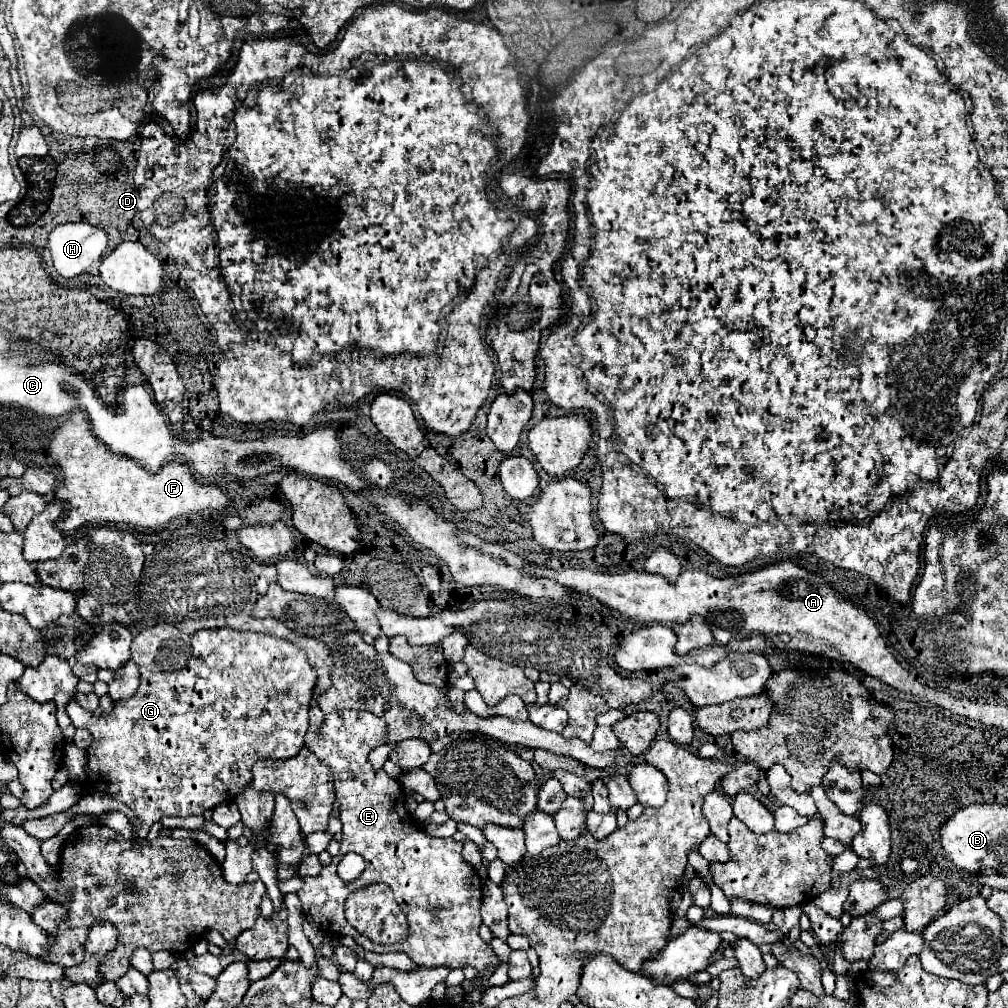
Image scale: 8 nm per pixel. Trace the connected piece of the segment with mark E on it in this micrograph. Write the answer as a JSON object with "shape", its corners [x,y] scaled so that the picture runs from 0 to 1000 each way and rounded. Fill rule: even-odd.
{"shape":[[[329,705],[327,709],[321,711],[321,717],[317,719],[317,725],[310,725],[306,723],[302,735],[304,741],[317,753],[323,755],[329,765],[331,765],[331,777],[333,777],[333,793],[337,797],[337,814],[339,814],[339,834],[337,834],[337,848],[329,850],[329,856],[319,860],[319,864],[313,870],[302,870],[302,878],[300,882],[294,886],[298,896],[300,896],[300,904],[304,910],[308,910],[312,916],[315,916],[319,920],[319,924],[323,928],[347,928],[357,939],[361,939],[363,943],[371,943],[371,945],[387,945],[387,943],[399,943],[403,945],[413,957],[417,959],[435,959],[435,957],[446,957],[448,961],[452,959],[470,959],[472,963],[478,963],[482,959],[492,961],[496,957],[494,949],[490,947],[488,939],[482,938],[478,934],[478,930],[474,928],[474,920],[478,916],[476,910],[476,894],[478,894],[478,874],[472,866],[472,862],[464,856],[460,856],[458,852],[458,836],[450,834],[448,830],[429,830],[423,828],[419,820],[415,820],[409,813],[409,809],[403,803],[403,795],[401,795],[401,785],[399,779],[385,771],[381,763],[371,763],[365,755],[365,747],[375,741],[381,739],[385,733],[385,721],[383,715],[379,715],[379,711],[373,711],[371,707],[365,705]],[[351,844],[355,848],[359,848],[363,862],[359,864],[359,868],[349,874],[343,876],[335,870],[333,866],[333,858],[337,856],[337,852],[345,846]],[[365,876],[383,876],[389,880],[391,884],[391,892],[395,894],[395,898],[399,900],[399,904],[403,906],[405,912],[405,930],[401,934],[395,934],[391,938],[375,938],[371,934],[367,934],[365,930],[359,930],[341,910],[341,892],[345,890],[345,886],[365,878]]]}

